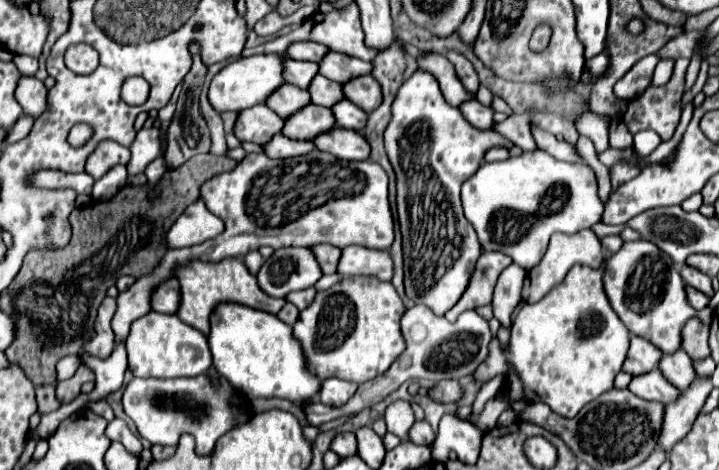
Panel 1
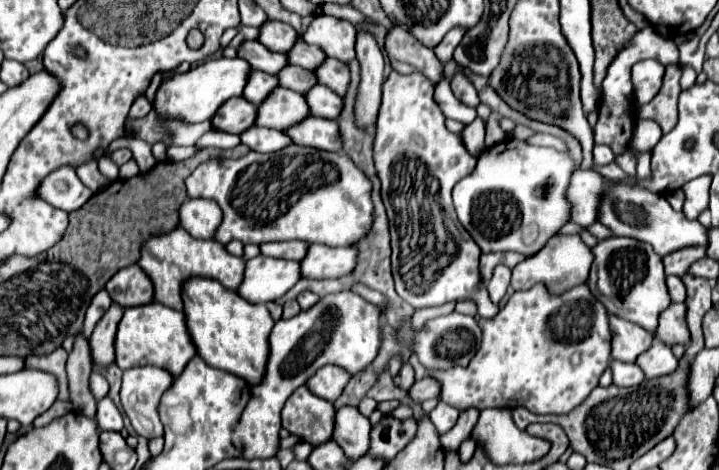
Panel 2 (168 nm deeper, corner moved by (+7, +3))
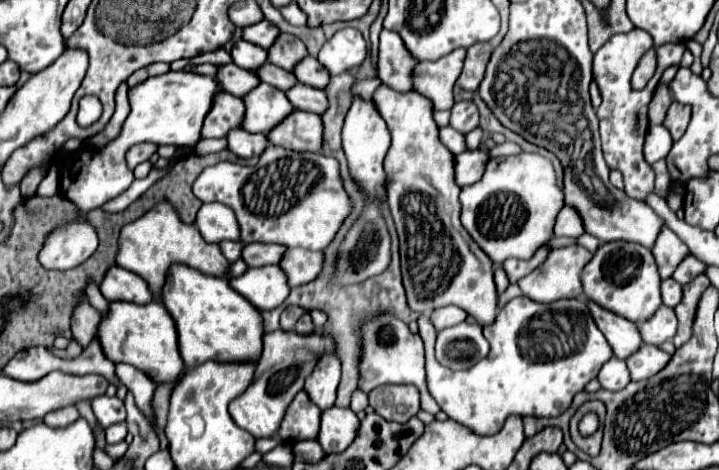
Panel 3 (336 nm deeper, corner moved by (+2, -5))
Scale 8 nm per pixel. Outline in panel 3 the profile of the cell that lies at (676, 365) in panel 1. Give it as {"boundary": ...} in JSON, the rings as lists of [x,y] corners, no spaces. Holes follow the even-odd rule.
{"boundary":[[[642,344],[640,350],[636,350],[626,358],[630,380],[646,380],[658,374],[658,370],[662,370],[662,366],[666,366],[668,360],[670,360],[670,354],[662,352],[658,346]]]}

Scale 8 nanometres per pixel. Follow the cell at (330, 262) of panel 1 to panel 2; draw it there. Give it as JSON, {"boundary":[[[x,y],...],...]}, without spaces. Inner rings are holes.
{"boundary":[[[291,240],[291,242],[273,242],[273,244],[261,244],[261,254],[273,256],[273,258],[287,258],[301,262],[307,256],[309,244],[303,240]]]}

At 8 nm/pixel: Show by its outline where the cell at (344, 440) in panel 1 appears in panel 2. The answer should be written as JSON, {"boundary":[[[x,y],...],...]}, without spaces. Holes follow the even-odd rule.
{"boundary":[[[307,386],[297,388],[283,408],[283,428],[315,446],[333,438],[333,420],[333,404],[313,396]]]}

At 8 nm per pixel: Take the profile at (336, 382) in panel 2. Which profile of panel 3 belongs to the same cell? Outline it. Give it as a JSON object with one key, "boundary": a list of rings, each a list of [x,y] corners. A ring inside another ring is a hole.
{"boundary":[[[322,354],[312,370],[312,374],[306,378],[304,390],[308,392],[310,400],[320,406],[320,410],[326,410],[334,406],[336,400],[336,388],[340,382],[340,362],[334,354]]]}

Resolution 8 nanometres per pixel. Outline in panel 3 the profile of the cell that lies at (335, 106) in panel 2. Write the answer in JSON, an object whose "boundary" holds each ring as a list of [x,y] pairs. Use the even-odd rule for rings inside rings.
{"boundary":[[[296,84],[286,90],[286,98],[296,110],[310,110],[314,114],[322,114],[322,110],[326,110],[326,96],[322,90],[306,84]]]}

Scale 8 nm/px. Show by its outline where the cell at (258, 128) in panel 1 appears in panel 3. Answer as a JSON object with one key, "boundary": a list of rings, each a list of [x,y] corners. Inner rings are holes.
{"boundary":[[[218,92],[212,100],[212,108],[202,124],[202,138],[224,138],[228,130],[240,128],[244,106],[240,98],[228,92]]]}

